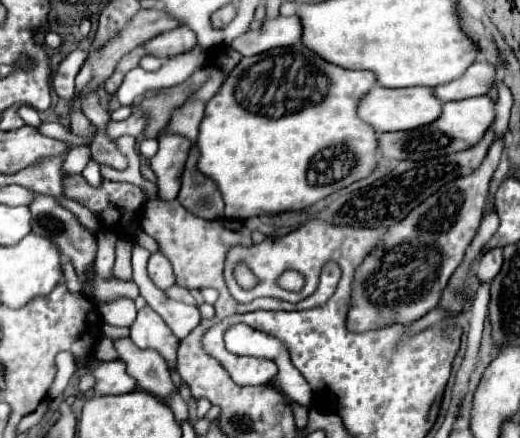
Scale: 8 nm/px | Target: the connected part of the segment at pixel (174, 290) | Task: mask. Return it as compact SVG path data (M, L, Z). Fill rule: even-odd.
M172 285L172 287L170 287L170 289L166 289L164 293L166 293L166 297L170 297L170 299L174 299L174 301L182 301L182 303L190 303L190 305L196 305L194 297L190 295L190 291L188 291L186 287L178 287L178 285Z

